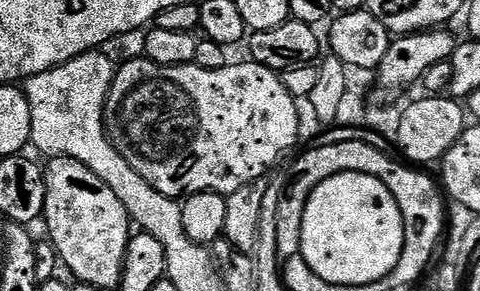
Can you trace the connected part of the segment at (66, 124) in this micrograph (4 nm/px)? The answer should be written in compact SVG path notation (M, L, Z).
M94 51L79 55L51 71L28 77L23 82L23 92L31 107L29 139L32 148L45 153L46 158L70 157L81 161L88 169L107 164L108 155L101 153L97 157L97 152L110 148L109 134L105 132L105 104L114 72L111 59Z

